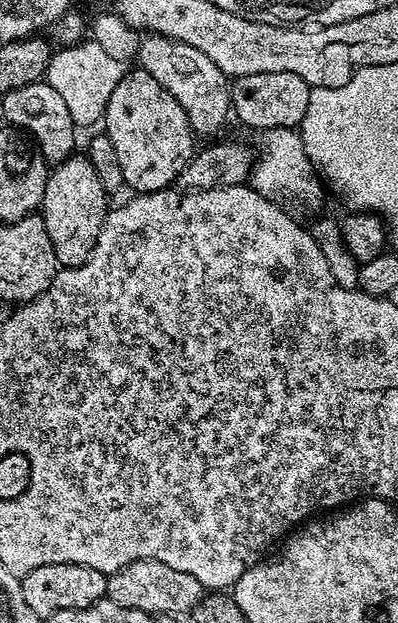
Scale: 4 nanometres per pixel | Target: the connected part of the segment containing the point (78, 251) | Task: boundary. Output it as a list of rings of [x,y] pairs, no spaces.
[[[75,155],[49,170],[40,216],[44,219],[44,227],[48,227],[52,251],[56,251],[59,266],[71,269],[82,265],[92,255],[96,239],[106,221],[106,200],[108,194],[100,183],[100,175],[96,175],[96,167],[92,167],[89,157]]]

